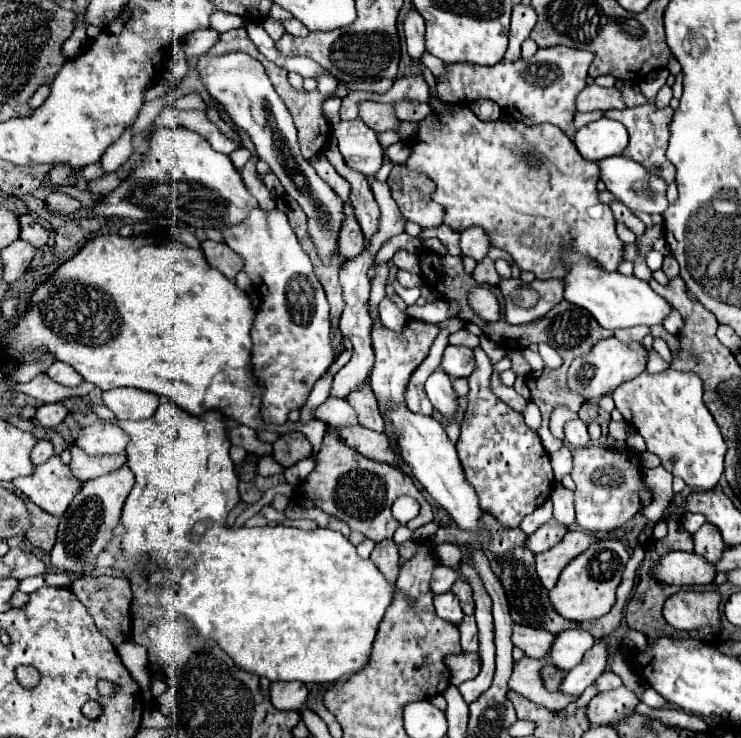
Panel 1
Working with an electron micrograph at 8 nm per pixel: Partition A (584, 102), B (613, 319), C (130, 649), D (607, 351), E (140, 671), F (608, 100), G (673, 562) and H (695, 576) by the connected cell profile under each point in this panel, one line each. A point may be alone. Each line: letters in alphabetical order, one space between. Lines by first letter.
A F
B
C E
D
G H

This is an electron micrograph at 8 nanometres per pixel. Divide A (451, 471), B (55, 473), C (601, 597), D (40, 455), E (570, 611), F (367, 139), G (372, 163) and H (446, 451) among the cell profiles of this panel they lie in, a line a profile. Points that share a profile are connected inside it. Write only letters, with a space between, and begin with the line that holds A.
A H
B
C E
D
F G

